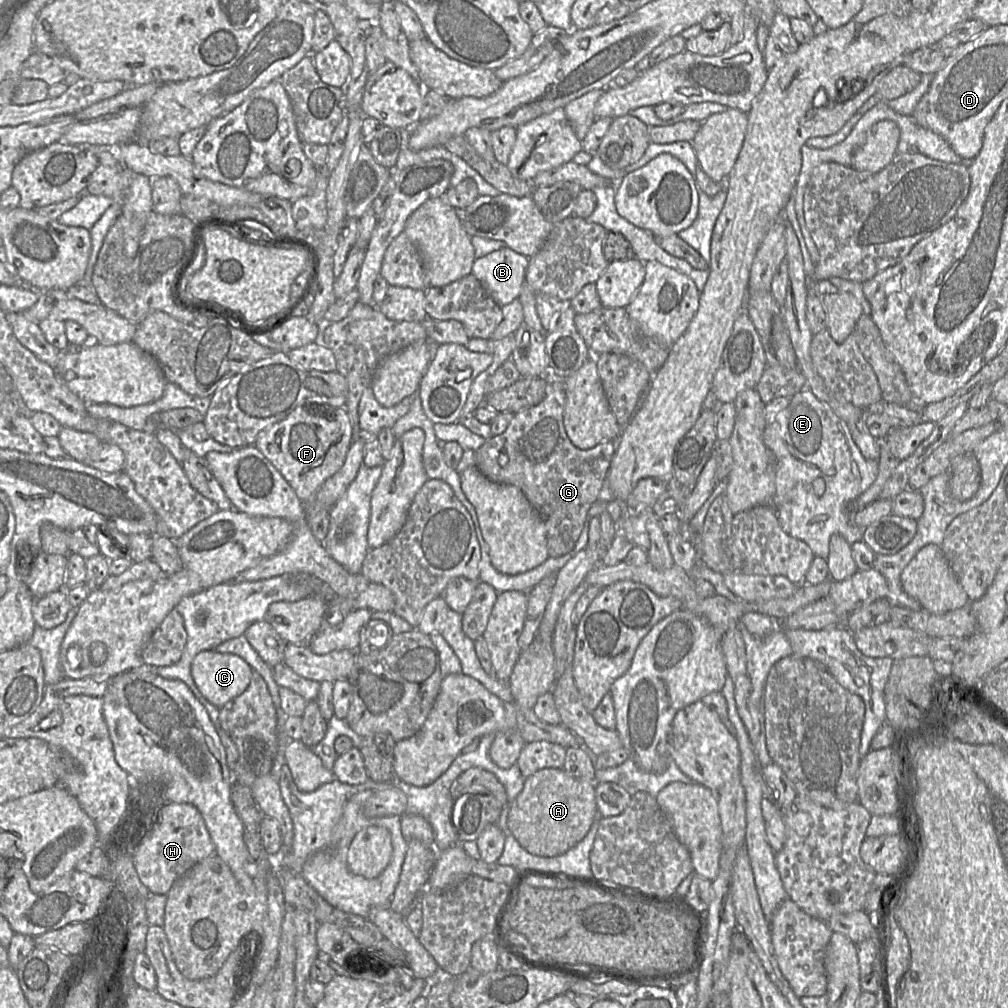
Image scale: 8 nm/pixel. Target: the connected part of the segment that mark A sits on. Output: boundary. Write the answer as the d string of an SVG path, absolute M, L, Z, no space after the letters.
M545 768L526 778L520 794L508 803L507 827L529 853L553 857L567 852L586 836L596 813L593 783L577 780L564 769Z

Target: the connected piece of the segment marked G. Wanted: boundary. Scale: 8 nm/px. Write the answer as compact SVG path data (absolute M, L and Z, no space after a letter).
M564 380L548 382L544 399L535 406L514 414L506 430L492 436L475 451L476 467L489 480L518 487L546 524L549 557L558 558L574 549L587 520L591 505L599 499L599 493L607 476L615 446L612 441L599 443L588 450L573 445L565 431L563 416L566 404Z

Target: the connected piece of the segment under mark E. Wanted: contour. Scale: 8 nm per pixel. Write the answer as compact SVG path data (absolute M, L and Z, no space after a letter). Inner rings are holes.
M805 387L766 426L763 442L775 458L775 492L771 503L777 509L783 532L803 541L815 557L825 560L833 534L841 535L850 546L861 541L864 529L853 522L850 505L875 481L879 462L863 457L847 424ZM817 478L825 483L821 496L816 496L812 489Z

